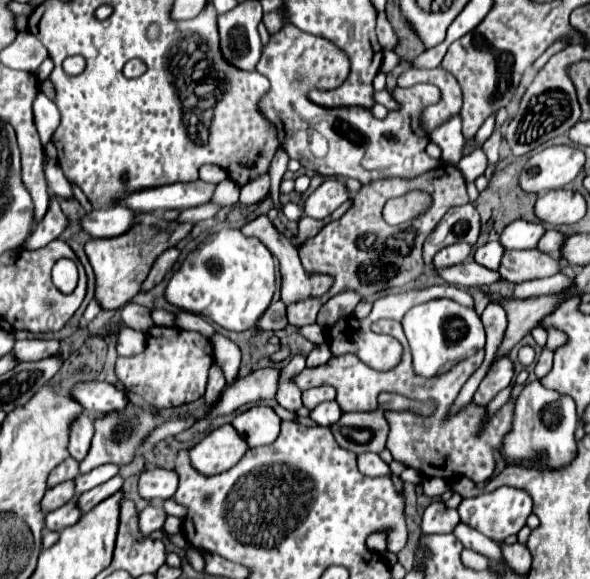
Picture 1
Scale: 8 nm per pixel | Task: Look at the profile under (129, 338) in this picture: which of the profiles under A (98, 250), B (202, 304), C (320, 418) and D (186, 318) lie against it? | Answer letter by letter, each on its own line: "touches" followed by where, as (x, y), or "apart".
A: apart
B: apart
C: apart
D: apart

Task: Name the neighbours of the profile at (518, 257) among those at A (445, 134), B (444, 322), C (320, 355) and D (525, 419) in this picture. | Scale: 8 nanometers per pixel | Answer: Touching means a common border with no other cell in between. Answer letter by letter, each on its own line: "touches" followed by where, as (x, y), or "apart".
A: apart
B: apart
C: apart
D: apart

